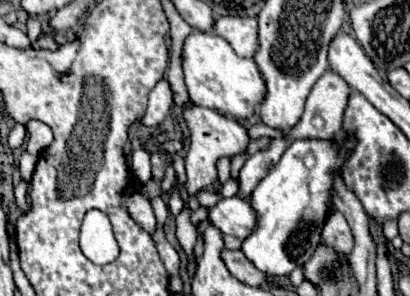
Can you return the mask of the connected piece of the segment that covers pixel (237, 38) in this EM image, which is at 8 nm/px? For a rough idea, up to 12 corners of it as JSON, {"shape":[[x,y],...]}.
{"shape":[[220,16],[212,32],[238,56],[258,48],[258,22],[248,16]]}

